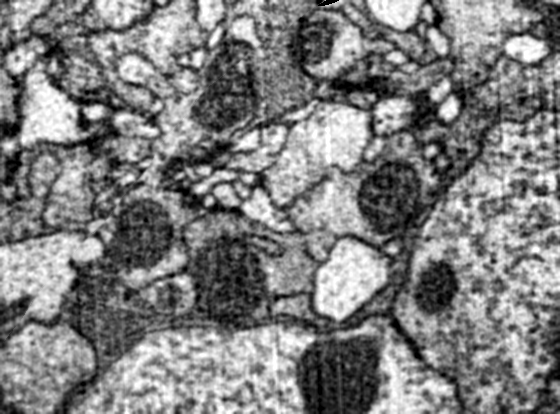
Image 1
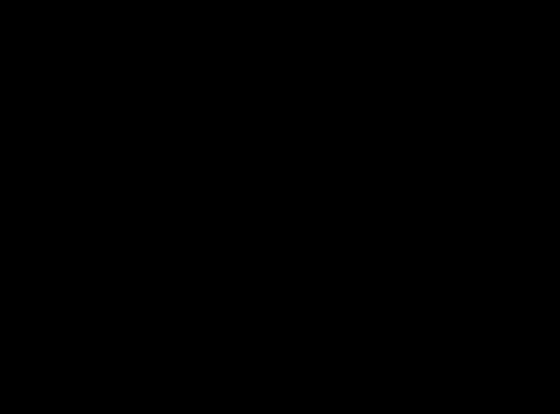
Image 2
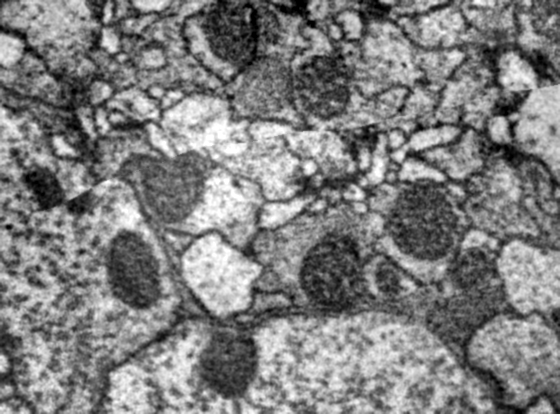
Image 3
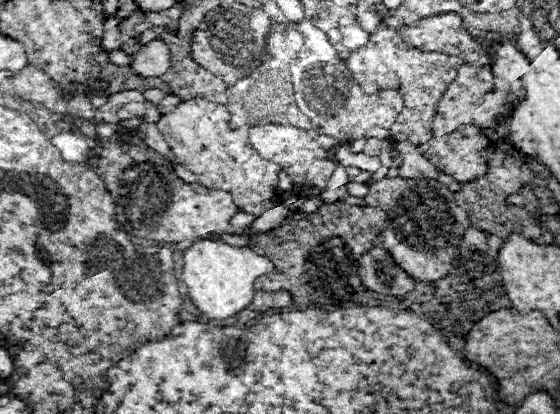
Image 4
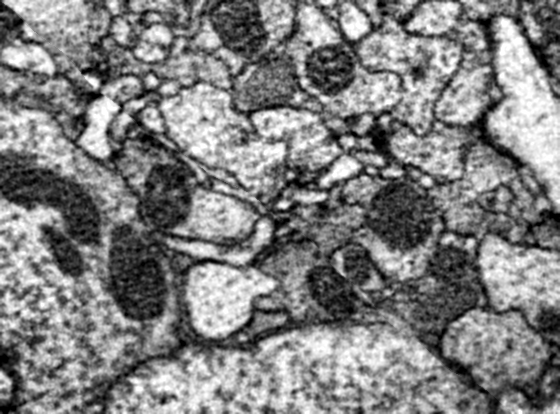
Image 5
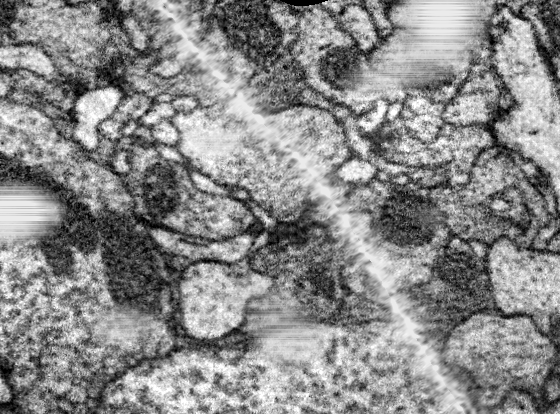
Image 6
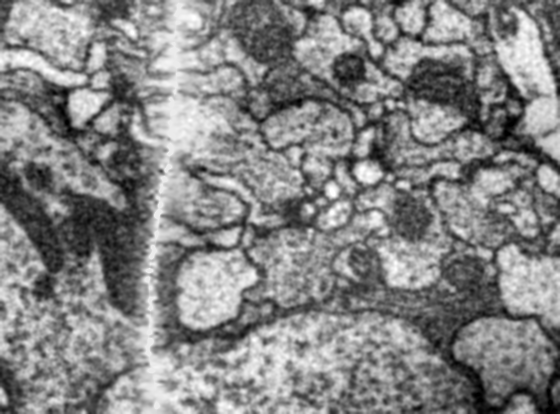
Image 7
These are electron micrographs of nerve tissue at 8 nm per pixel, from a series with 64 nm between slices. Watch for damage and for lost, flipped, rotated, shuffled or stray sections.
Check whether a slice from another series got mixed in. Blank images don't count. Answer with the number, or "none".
none

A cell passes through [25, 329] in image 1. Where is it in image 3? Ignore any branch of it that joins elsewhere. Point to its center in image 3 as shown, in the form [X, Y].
[511, 348]

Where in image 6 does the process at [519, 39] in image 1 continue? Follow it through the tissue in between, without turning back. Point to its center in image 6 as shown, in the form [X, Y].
[15, 57]

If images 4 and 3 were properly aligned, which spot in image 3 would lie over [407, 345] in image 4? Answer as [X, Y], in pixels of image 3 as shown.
[407, 349]

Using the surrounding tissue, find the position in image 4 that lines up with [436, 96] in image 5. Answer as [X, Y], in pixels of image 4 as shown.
[435, 113]

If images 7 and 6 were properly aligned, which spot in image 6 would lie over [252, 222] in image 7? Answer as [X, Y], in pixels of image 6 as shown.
[257, 235]

